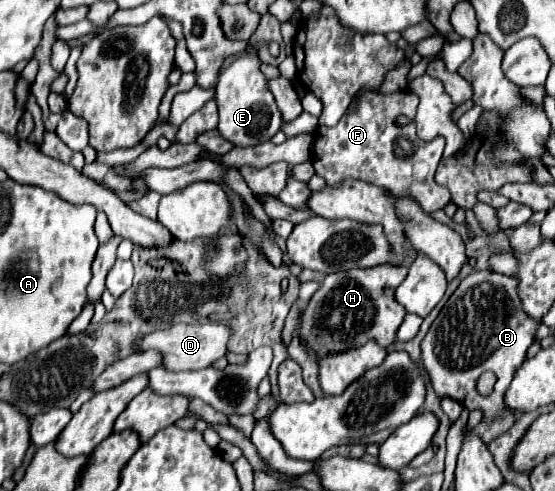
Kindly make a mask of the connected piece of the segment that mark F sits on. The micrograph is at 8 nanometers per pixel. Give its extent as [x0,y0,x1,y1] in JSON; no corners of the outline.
[313,89,451,213]

